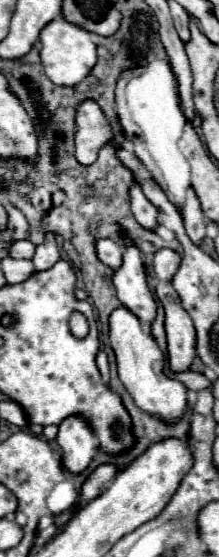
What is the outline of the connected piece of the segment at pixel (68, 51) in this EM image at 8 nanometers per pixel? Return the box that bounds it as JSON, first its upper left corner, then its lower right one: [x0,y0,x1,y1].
[40,17,98,87]

